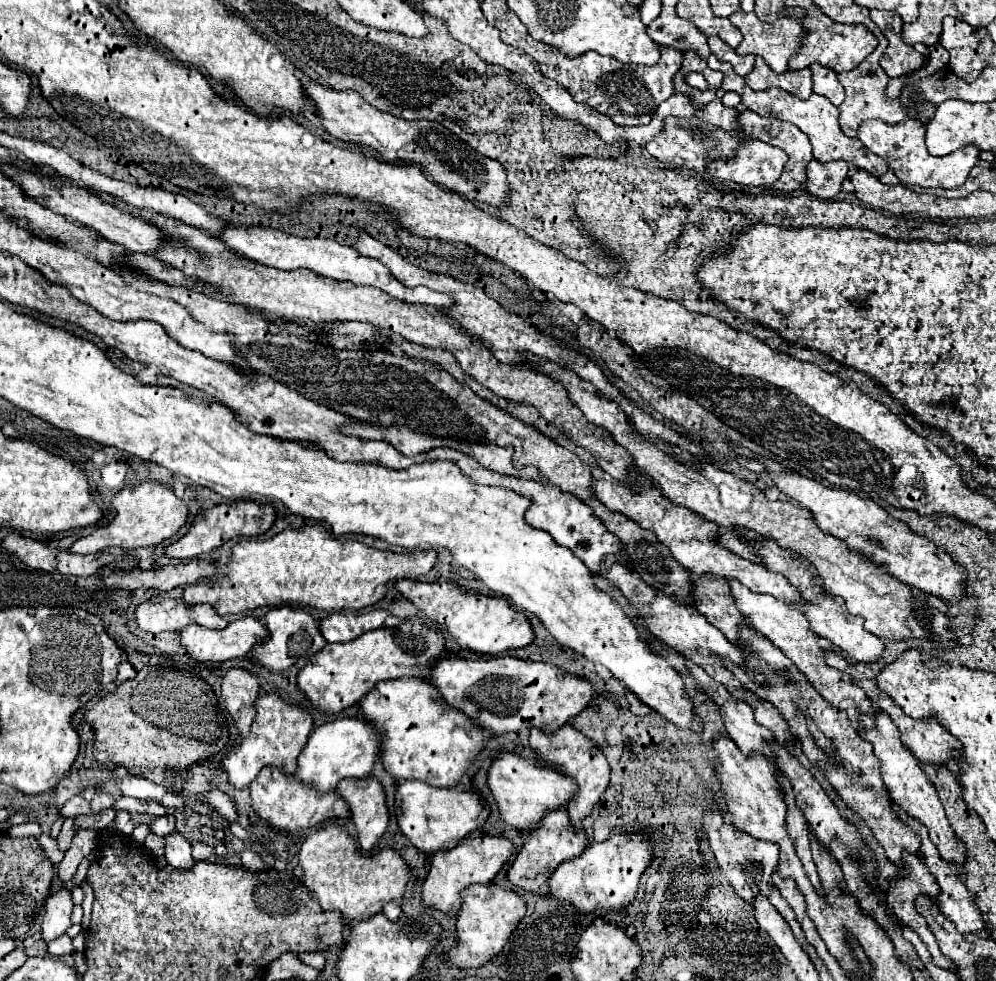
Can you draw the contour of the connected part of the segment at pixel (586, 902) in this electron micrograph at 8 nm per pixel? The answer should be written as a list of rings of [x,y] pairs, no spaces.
[[[612,835],[608,841],[592,843],[584,849],[582,855],[574,857],[572,861],[564,861],[556,867],[556,871],[548,879],[548,891],[552,899],[568,901],[578,911],[594,911],[594,909],[618,909],[626,907],[634,901],[634,893],[638,891],[638,879],[644,873],[644,869],[650,865],[652,849],[648,847],[644,835]]]

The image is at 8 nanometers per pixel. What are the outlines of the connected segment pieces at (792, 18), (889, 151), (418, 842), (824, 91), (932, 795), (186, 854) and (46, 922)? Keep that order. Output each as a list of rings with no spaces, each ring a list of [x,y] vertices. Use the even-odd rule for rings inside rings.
[[[786,9],[786,11],[780,11],[778,19],[774,23],[764,23],[756,17],[756,13],[744,13],[744,11],[736,11],[734,15],[728,17],[744,35],[742,43],[736,47],[736,53],[738,55],[758,55],[762,57],[776,73],[786,73],[788,71],[788,61],[790,57],[800,49],[802,45],[802,39],[804,35],[808,35],[806,27],[804,27],[804,19],[806,19],[806,11],[802,9]]]
[[[906,119],[896,125],[886,125],[880,121],[866,121],[858,129],[858,139],[870,151],[874,151],[878,157],[882,157],[904,185],[944,187],[944,189],[960,187],[968,179],[972,167],[980,161],[980,149],[974,145],[966,145],[946,157],[934,157],[928,153],[926,145],[924,145],[924,133],[926,133],[924,125],[918,121],[912,121],[912,119]]]
[[[418,780],[399,782],[396,805],[398,827],[402,835],[410,839],[410,843],[422,853],[434,853],[438,849],[456,847],[472,831],[480,829],[490,813],[480,795],[462,785],[438,789]]]
[[[812,65],[810,69],[814,73],[814,93],[828,97],[838,107],[844,101],[844,87],[838,83],[836,73],[822,65]]]
[[[876,711],[874,715],[874,727],[868,727],[866,731],[862,731],[862,737],[868,739],[874,745],[874,755],[880,759],[880,771],[882,771],[882,779],[886,783],[886,789],[890,789],[890,795],[894,797],[894,801],[914,819],[918,819],[922,825],[928,827],[930,831],[930,839],[934,841],[934,845],[938,847],[938,853],[942,855],[942,859],[950,861],[950,863],[962,863],[964,859],[964,845],[956,839],[954,831],[948,825],[948,819],[944,815],[944,807],[940,803],[940,799],[936,797],[936,789],[930,783],[930,779],[924,775],[924,771],[918,765],[918,759],[914,759],[914,755],[910,755],[910,749],[902,745],[900,741],[900,733],[896,729],[896,725],[892,723],[890,717],[884,715],[884,711]]]
[[[176,833],[176,835],[168,835],[166,837],[166,853],[164,853],[166,861],[182,871],[188,871],[190,867],[194,867],[194,857],[192,857],[192,849],[188,847],[188,841]]]
[[[58,889],[46,899],[46,913],[42,919],[42,939],[48,943],[60,935],[66,933],[66,929],[72,925],[70,923],[70,913],[72,913],[72,899],[68,889]]]

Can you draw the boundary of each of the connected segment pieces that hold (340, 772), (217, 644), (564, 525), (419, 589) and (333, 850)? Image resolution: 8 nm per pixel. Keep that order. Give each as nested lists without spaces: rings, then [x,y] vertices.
[[[356,717],[336,719],[310,733],[308,743],[304,745],[298,757],[298,769],[294,775],[300,783],[314,787],[318,793],[328,793],[336,789],[336,783],[340,779],[368,777],[376,761],[378,747],[380,747],[378,735],[368,723],[362,723],[362,719],[356,719]]]
[[[242,617],[228,623],[228,627],[224,629],[206,629],[200,625],[188,625],[182,631],[178,631],[178,635],[180,635],[180,645],[186,649],[190,657],[198,661],[228,661],[236,657],[242,659],[258,641],[264,641],[268,637],[268,631],[254,617]]]
[[[516,479],[516,493],[532,499],[532,503],[524,515],[526,521],[532,527],[550,533],[558,545],[568,547],[576,557],[580,557],[588,565],[588,569],[592,573],[600,573],[602,561],[604,561],[604,567],[614,565],[620,559],[618,553],[622,553],[622,557],[628,561],[628,555],[624,553],[620,539],[616,535],[608,533],[606,527],[600,523],[600,519],[592,513],[592,509],[578,497],[574,497],[570,493],[562,493],[560,487],[554,487],[548,483],[538,483],[538,481],[524,481],[524,479]]]
[[[398,579],[394,587],[416,609],[420,609],[430,621],[442,625],[448,631],[448,635],[456,639],[456,643],[464,649],[486,653],[486,655],[496,655],[508,649],[526,647],[534,641],[534,631],[530,627],[530,621],[526,619],[522,611],[512,609],[506,599],[474,595],[450,583],[420,583],[412,579]]]
[[[336,825],[318,829],[306,837],[300,849],[302,883],[308,893],[322,903],[324,911],[340,911],[344,921],[370,919],[390,901],[398,901],[404,895],[404,887],[410,879],[410,869],[394,849],[382,849],[374,857],[364,857],[356,851],[354,839]]]

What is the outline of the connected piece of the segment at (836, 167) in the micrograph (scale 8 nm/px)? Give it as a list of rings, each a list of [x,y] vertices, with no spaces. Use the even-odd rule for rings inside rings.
[[[810,161],[802,189],[818,199],[832,199],[842,189],[846,169],[848,169],[848,163],[844,161],[838,161],[838,163],[830,161],[824,165],[818,161]]]

